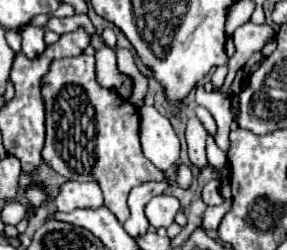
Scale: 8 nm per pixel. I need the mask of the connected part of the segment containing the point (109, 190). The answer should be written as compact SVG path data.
M92 55L54 61L44 77L42 95L46 103L44 161L66 179L78 181L80 175L86 175L90 181L96 181L104 193L104 205L124 223L130 217L126 205L130 189L144 181L164 177L140 149L138 109L96 83Z

